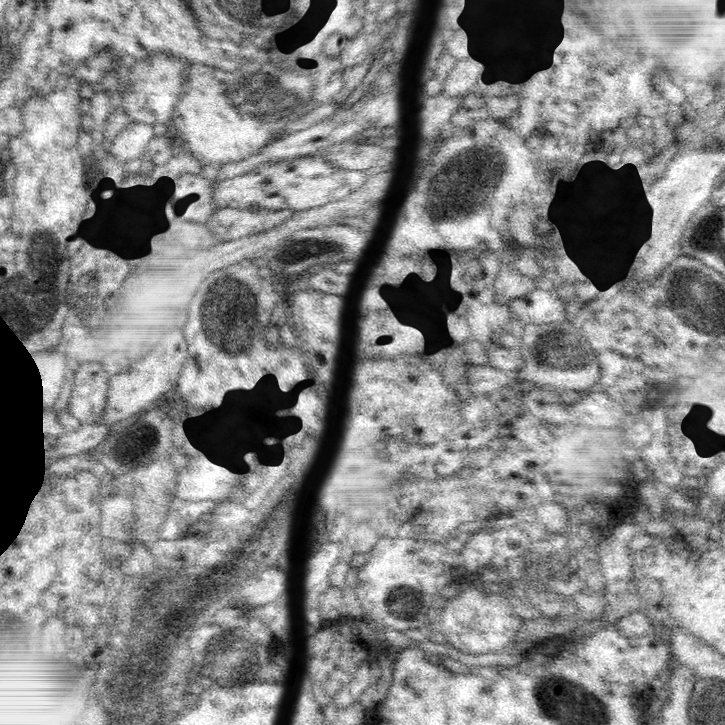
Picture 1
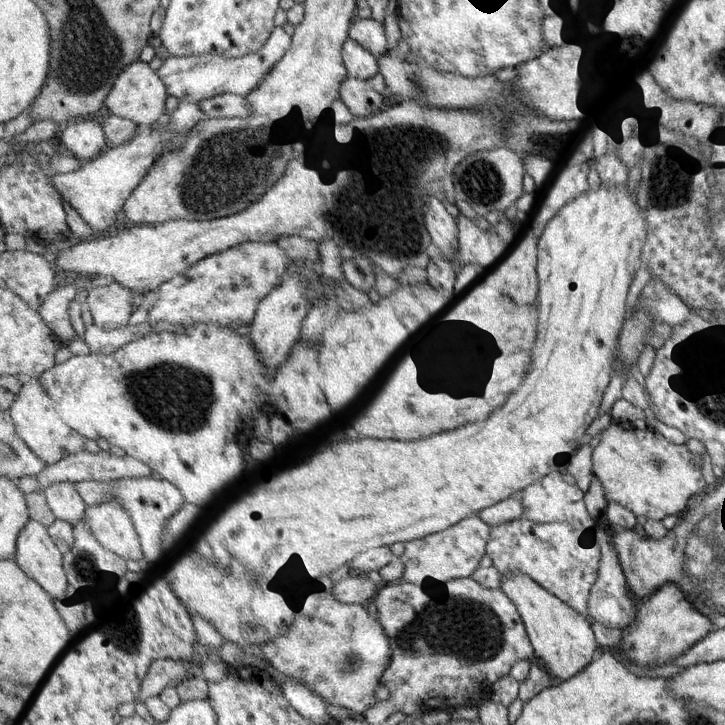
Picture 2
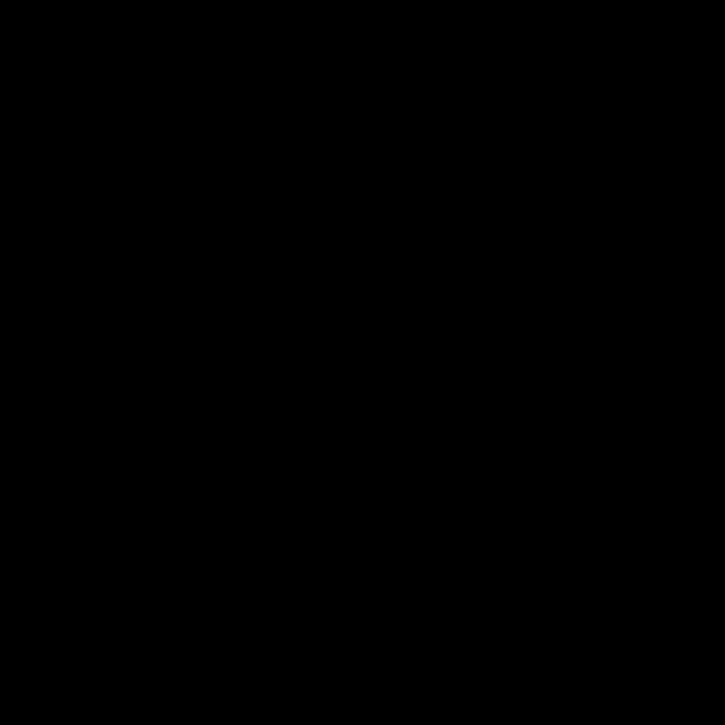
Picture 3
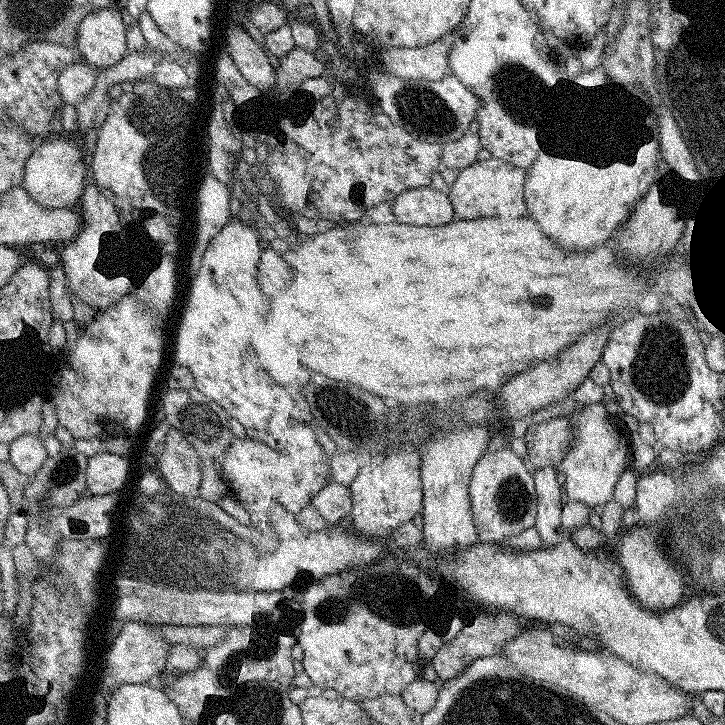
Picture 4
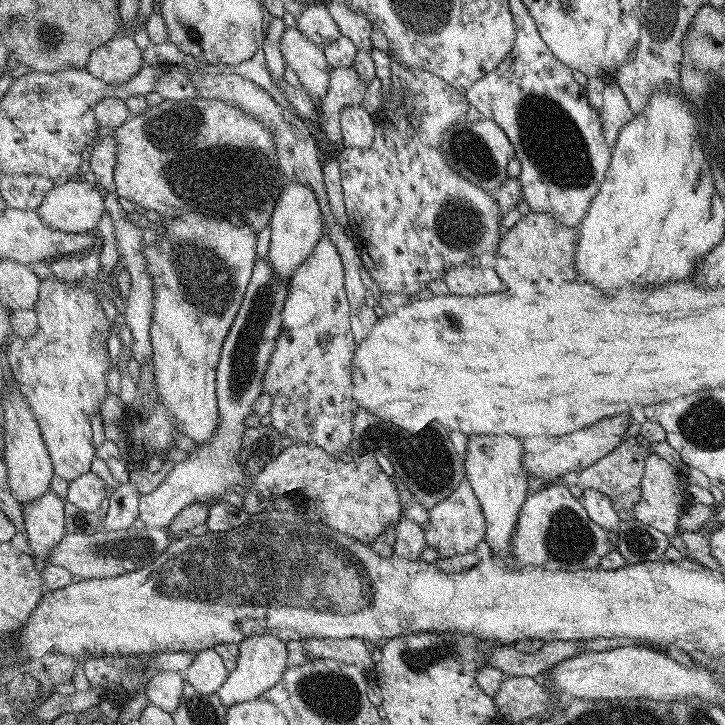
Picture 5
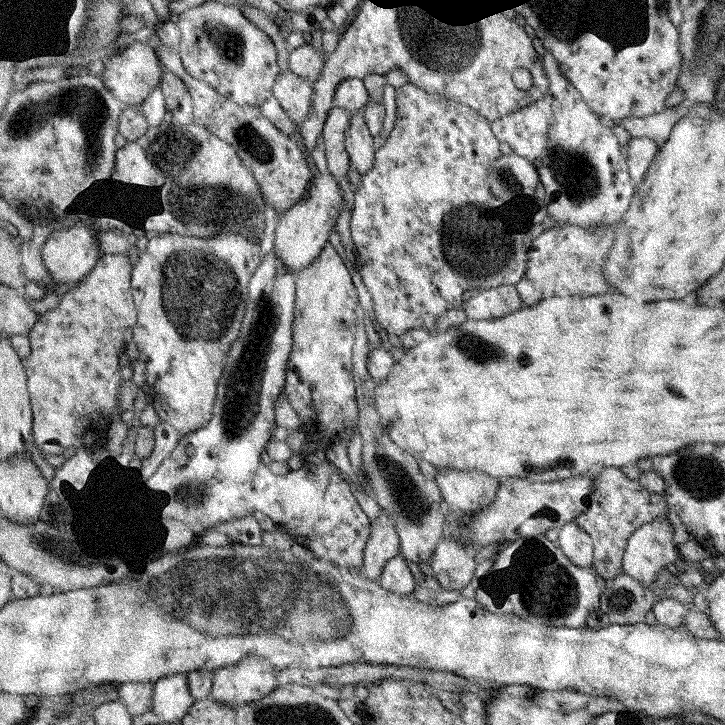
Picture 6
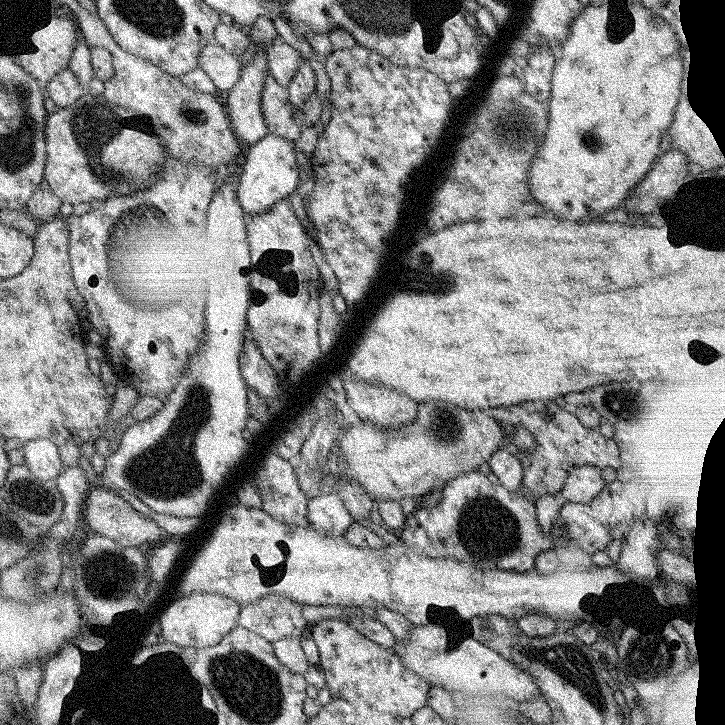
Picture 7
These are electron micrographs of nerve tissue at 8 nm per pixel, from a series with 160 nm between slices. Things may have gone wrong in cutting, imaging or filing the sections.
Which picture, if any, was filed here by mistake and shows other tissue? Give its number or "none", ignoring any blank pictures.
1

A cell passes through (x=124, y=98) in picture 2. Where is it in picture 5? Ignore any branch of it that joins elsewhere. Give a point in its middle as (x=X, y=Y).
(x=118, y=62)

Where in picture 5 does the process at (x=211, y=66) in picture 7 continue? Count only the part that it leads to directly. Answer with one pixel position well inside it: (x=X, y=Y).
(x=311, y=64)

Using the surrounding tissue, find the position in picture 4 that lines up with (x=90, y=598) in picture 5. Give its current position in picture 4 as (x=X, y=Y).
(x=45, y=563)

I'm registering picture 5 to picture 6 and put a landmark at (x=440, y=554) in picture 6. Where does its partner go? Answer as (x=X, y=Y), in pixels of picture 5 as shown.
(x=462, y=512)

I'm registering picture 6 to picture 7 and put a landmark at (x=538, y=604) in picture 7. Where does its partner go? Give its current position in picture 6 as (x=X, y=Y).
(x=587, y=668)

